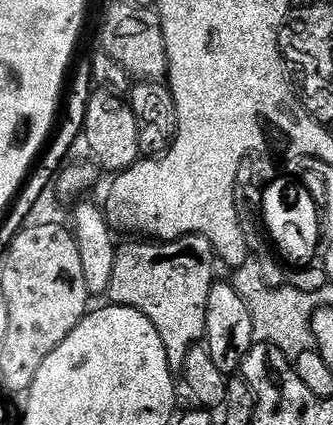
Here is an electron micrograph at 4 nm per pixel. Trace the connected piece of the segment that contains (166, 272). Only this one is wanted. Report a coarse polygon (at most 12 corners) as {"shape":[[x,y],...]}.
{"shape":[[213,248],[117,249],[108,300],[147,315],[170,369],[205,336]]}

